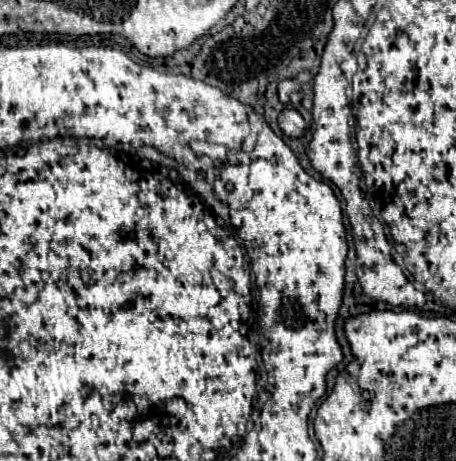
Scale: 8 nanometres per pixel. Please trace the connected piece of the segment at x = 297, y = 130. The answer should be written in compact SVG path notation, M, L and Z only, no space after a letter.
M285 107L279 113L279 127L287 137L301 137L307 129L307 123L305 123L305 119L301 117L301 113L297 109Z

